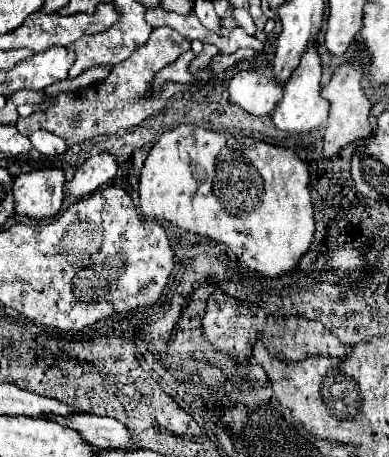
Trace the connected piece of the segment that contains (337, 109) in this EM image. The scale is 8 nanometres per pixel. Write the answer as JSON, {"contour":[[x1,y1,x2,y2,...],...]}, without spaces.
{"contour":[[352,59,350,63,340,65,338,71,332,75,330,83,322,89,322,97,330,103,328,123,326,123,326,129,324,129,324,157,336,155,344,145,358,141,358,139,366,139,372,133,370,123,368,123,372,103,364,95,362,77,364,77,362,63,358,59]]}

